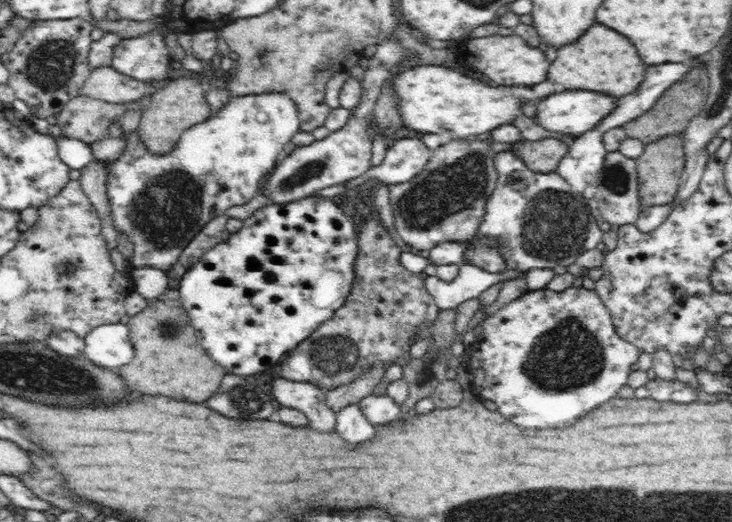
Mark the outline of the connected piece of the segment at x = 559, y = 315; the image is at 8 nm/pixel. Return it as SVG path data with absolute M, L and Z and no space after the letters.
M571 286L568 290L555 292L550 289L538 289L528 291L520 298L516 298L506 306L496 310L496 314L488 316L482 322L483 338L474 344L470 350L469 365L466 367L468 373L474 376L472 380L471 392L482 400L492 400L497 406L497 411L510 422L522 426L522 428L558 428L558 426L566 426L572 424L574 420L578 420L578 416L586 416L586 412L598 408L598 406L608 402L611 398L617 396L617 392L622 386L627 385L628 377L632 372L632 366L638 362L640 350L629 341L622 340L617 334L616 328L613 326L612 316L606 306L602 303L602 299L595 290L586 290L584 287Z

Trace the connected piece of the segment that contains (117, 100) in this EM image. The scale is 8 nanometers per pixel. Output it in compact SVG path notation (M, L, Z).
M102 66L91 69L89 78L80 88L80 94L112 104L126 105L148 94L153 95L160 87L160 85L142 84L111 66Z

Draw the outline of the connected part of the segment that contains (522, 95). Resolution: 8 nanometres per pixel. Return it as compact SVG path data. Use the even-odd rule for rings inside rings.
M418 65L398 73L391 80L396 90L398 114L406 128L424 134L440 134L449 138L466 139L469 136L488 134L491 130L512 122L520 114L522 102L546 100L548 96L560 93L563 86L542 82L534 86L486 86L480 80L468 78L446 66ZM452 132L452 134L444 134Z

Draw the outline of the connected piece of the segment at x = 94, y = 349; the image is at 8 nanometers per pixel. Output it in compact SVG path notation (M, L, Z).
M120 322L96 326L84 342L82 356L101 368L118 370L131 361L130 356L134 356L129 328Z

